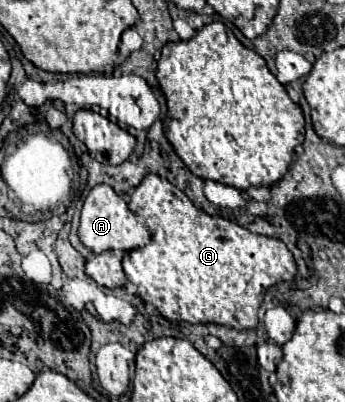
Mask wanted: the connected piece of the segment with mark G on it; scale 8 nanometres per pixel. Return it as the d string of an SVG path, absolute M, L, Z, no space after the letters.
M145 175L129 199L129 209L137 221L149 229L151 241L141 249L125 253L123 271L127 279L137 287L137 295L143 301L155 305L165 319L187 323L217 323L233 329L253 329L257 325L257 313L267 289L279 281L291 281L297 273L291 251L279 239L251 233L249 229L219 215L207 215L205 211L197 209L181 189L163 177Z

